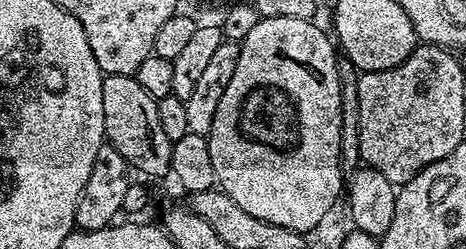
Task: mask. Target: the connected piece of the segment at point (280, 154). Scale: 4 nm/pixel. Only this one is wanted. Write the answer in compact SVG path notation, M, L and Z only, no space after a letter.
M265 16L260 18L257 25L245 36L243 43L240 44L240 53L238 54L238 66L234 66L234 78L230 78L230 86L226 86L226 94L222 94L222 102L218 102L218 110L214 113L214 126L210 126L208 131L208 145L210 146L210 158L214 161L214 174L216 175L216 183L219 191L225 192L230 198L234 198L234 202L238 202L238 206L242 206L242 210L246 210L246 214L254 214L254 218L262 218L266 222L270 222L274 226L286 226L295 232L311 233L311 228L316 228L328 216L328 211L336 204L336 199L341 199L342 193L346 188L346 174L340 169L340 151L338 150L338 142L342 134L342 98L340 97L340 83L338 82L338 66L336 65L337 49L334 47L333 41L316 25L312 20L303 20L302 18L270 18Z

